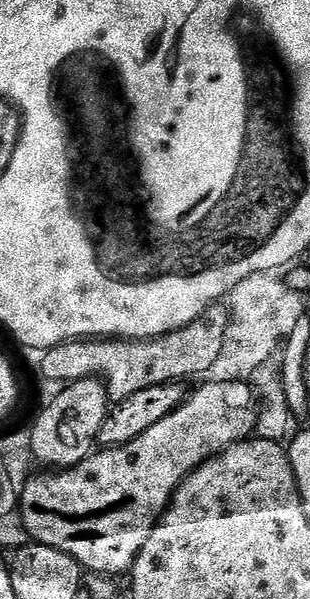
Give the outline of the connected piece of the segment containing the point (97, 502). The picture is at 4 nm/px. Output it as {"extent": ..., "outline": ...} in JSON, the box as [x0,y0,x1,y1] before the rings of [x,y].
{"extent":[19,380,255,578],"outline":[[[209,380],[208,382],[205,382],[205,385],[203,385],[202,388],[197,388],[194,390],[194,392],[190,391],[188,395],[186,395],[185,399],[182,400],[180,406],[178,406],[178,408],[174,410],[174,412],[172,412],[171,414],[167,414],[167,418],[163,418],[163,422],[155,422],[155,426],[151,426],[151,430],[143,430],[143,434],[139,434],[139,438],[135,438],[134,440],[132,440],[131,442],[127,442],[126,444],[118,444],[116,446],[106,447],[104,450],[94,451],[93,455],[88,456],[87,459],[85,459],[83,462],[79,462],[73,468],[57,470],[54,471],[52,474],[45,474],[49,476],[35,477],[34,475],[32,478],[29,478],[27,481],[25,481],[23,487],[20,489],[19,492],[19,516],[21,512],[21,524],[23,527],[26,528],[27,531],[29,531],[28,539],[38,544],[42,544],[43,546],[51,546],[55,550],[59,550],[63,554],[67,554],[70,558],[72,558],[72,560],[75,561],[75,563],[77,563],[77,565],[84,569],[86,573],[101,573],[104,576],[110,576],[112,578],[119,577],[118,575],[120,574],[120,572],[122,572],[122,574],[128,573],[130,569],[132,569],[135,558],[139,554],[139,550],[143,546],[143,542],[145,541],[147,535],[147,525],[150,523],[149,516],[153,516],[152,518],[160,517],[161,513],[169,507],[169,502],[173,499],[173,492],[176,490],[176,488],[178,488],[184,482],[184,480],[187,479],[187,477],[191,475],[191,473],[193,473],[199,467],[199,465],[201,465],[202,462],[204,462],[205,460],[209,460],[210,458],[212,458],[212,456],[219,455],[219,453],[221,452],[226,452],[226,450],[228,450],[228,448],[230,448],[233,444],[241,443],[241,441],[246,439],[246,437],[248,437],[250,435],[250,432],[254,429],[255,410],[253,412],[253,398],[247,386],[248,385],[246,383],[243,383],[240,380],[236,380],[235,382],[215,382],[214,380]]]}

